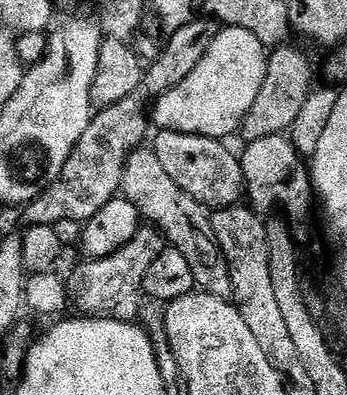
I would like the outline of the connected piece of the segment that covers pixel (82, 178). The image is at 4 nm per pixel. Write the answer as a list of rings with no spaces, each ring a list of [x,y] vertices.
[[[197,18],[167,37],[158,55],[145,67],[138,90],[122,98],[122,102],[101,107],[93,115],[90,126],[86,126],[86,134],[78,138],[78,146],[74,146],[74,154],[70,156],[70,162],[66,162],[62,174],[33,204],[23,209],[25,225],[55,226],[64,220],[87,222],[106,206],[106,202],[117,199],[124,183],[128,157],[149,139],[150,105],[162,94],[174,90],[174,86],[189,74],[194,74],[194,66],[206,58],[206,50],[210,50],[210,42],[214,42],[219,29],[217,21]]]

